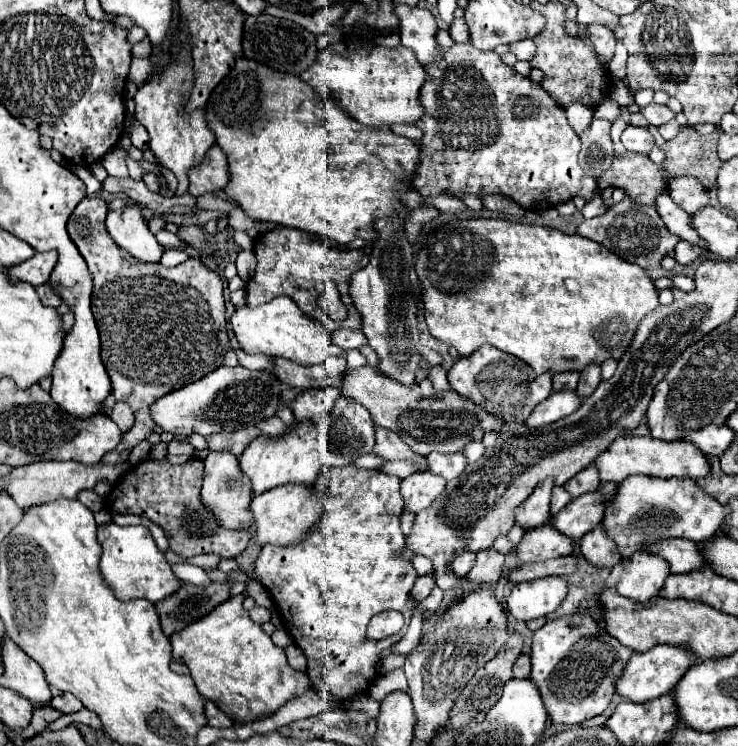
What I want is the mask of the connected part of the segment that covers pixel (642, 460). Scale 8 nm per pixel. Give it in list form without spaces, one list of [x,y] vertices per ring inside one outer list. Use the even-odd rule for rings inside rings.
[[[627,435],[627,437],[617,437],[615,443],[609,445],[607,453],[599,455],[595,459],[595,467],[601,475],[601,481],[613,481],[621,483],[629,475],[649,475],[649,477],[661,477],[661,479],[671,479],[671,477],[691,477],[691,479],[701,479],[709,475],[709,463],[705,455],[689,441],[659,441],[653,437],[637,437],[637,435]]]

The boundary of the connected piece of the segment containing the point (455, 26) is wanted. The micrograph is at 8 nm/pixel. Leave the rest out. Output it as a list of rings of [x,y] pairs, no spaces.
[[[455,19],[449,27],[449,33],[455,39],[455,43],[469,43],[469,33],[467,33],[465,19]]]

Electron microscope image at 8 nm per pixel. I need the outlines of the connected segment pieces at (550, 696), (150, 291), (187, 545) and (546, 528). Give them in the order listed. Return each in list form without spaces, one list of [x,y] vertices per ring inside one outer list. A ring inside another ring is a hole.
[[[569,615],[547,621],[533,633],[529,679],[541,693],[551,723],[581,725],[601,715],[615,695],[615,679],[621,675],[631,649],[603,631],[591,617]]]
[[[85,197],[69,217],[67,231],[93,275],[91,307],[101,335],[101,359],[111,377],[111,393],[117,401],[127,403],[135,413],[135,425],[123,433],[119,447],[103,457],[107,463],[119,463],[127,461],[131,449],[153,433],[155,421],[149,415],[149,407],[163,395],[181,389],[223,365],[223,357],[231,345],[225,327],[223,287],[217,271],[209,269],[195,257],[171,269],[163,267],[161,263],[141,263],[111,241],[105,229],[105,215],[107,203],[101,197]]]
[[[165,459],[141,461],[135,469],[127,471],[107,497],[111,513],[133,513],[151,519],[163,527],[171,549],[181,557],[199,553],[215,553],[221,559],[235,559],[243,553],[251,539],[249,529],[223,529],[211,509],[201,501],[203,461],[189,459],[183,465],[169,465]]]
[[[543,525],[539,529],[525,531],[515,553],[517,553],[519,565],[525,565],[525,563],[539,563],[539,561],[569,555],[573,553],[573,547],[575,543],[571,539],[555,531],[551,525]]]

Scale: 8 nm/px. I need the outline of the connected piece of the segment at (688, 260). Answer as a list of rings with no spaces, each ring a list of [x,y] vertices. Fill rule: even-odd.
[[[679,241],[675,247],[675,259],[681,265],[691,265],[693,261],[697,261],[701,257],[703,249],[697,245],[689,245],[687,241]]]

